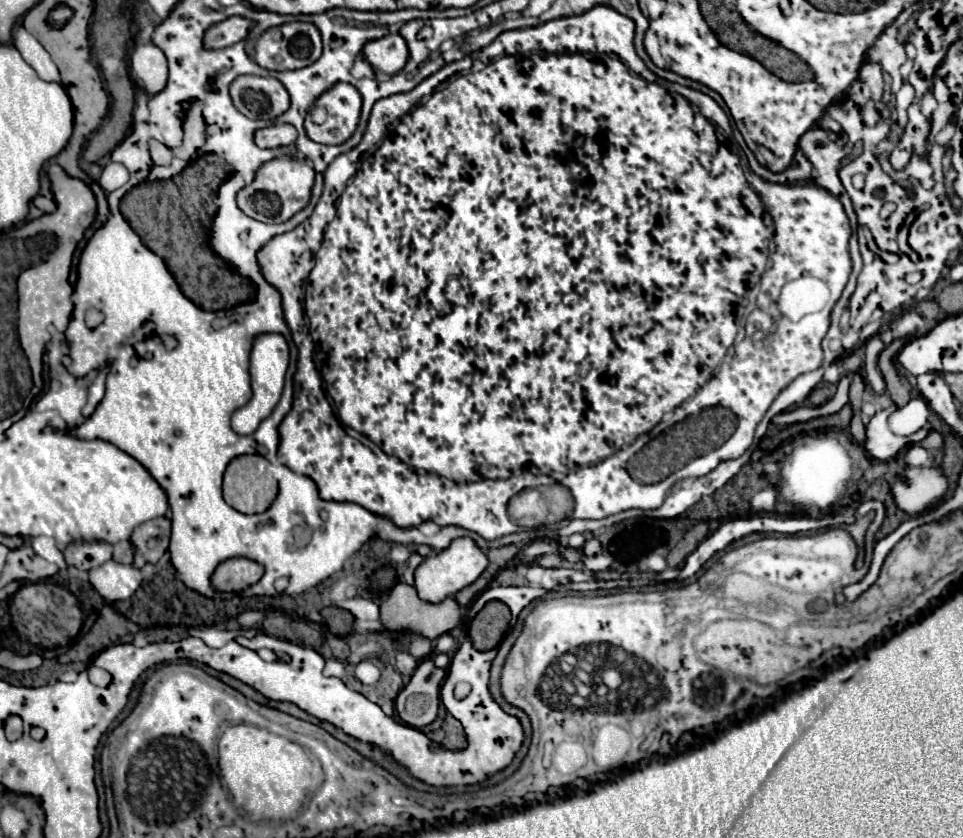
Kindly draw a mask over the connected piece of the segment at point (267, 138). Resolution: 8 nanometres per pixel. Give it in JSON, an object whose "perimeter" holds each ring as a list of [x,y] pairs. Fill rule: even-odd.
{"perimeter":[[[272,125],[256,131],[256,145],[262,149],[274,149],[296,143],[296,129],[292,125]]]}

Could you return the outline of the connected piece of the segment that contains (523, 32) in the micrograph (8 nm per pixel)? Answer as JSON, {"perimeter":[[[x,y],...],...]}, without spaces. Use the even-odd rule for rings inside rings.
{"perimeter":[[[596,5],[596,7],[592,7],[592,9],[590,9],[590,11],[588,11],[588,13],[582,13],[582,15],[580,15],[580,17],[562,17],[562,19],[556,19],[556,21],[548,21],[548,23],[544,23],[544,25],[538,25],[538,27],[528,27],[528,29],[514,29],[514,31],[506,31],[506,33],[502,33],[502,35],[498,35],[498,37],[496,37],[496,39],[494,39],[494,41],[492,41],[492,43],[490,43],[490,45],[488,45],[488,47],[484,47],[484,49],[480,49],[480,51],[476,51],[476,53],[472,53],[472,55],[468,55],[468,57],[464,57],[464,59],[460,59],[460,61],[454,61],[454,63],[448,63],[448,65],[446,65],[446,67],[442,67],[442,69],[440,69],[440,71],[436,71],[436,73],[434,73],[434,75],[430,75],[430,77],[426,77],[426,79],[424,79],[424,81],[422,81],[422,83],[420,83],[420,85],[416,85],[416,87],[414,87],[414,89],[412,89],[412,91],[408,91],[408,93],[398,93],[398,95],[390,95],[390,97],[386,97],[386,99],[380,99],[380,101],[378,101],[378,103],[376,103],[376,105],[374,105],[374,109],[372,109],[372,115],[370,115],[370,121],[368,121],[368,127],[366,127],[366,133],[364,133],[364,137],[362,137],[362,141],[360,141],[360,145],[358,145],[358,147],[356,147],[356,149],[352,149],[352,151],[348,151],[348,153],[366,153],[366,157],[362,157],[362,159],[360,159],[360,165],[358,165],[358,163],[356,163],[356,159],[354,159],[354,161],[352,161],[352,163],[348,163],[348,153],[344,153],[344,155],[340,155],[340,157],[336,157],[336,161],[332,161],[332,165],[328,165],[328,173],[326,173],[326,177],[324,177],[324,193],[322,193],[322,199],[320,199],[320,203],[318,203],[318,205],[316,205],[316,209],[314,209],[314,213],[312,213],[312,215],[310,215],[310,217],[308,217],[308,219],[306,219],[306,221],[304,221],[304,223],[300,223],[300,225],[298,225],[298,227],[296,227],[296,229],[292,229],[292,231],[288,231],[288,233],[282,233],[282,235],[276,235],[276,237],[274,237],[274,239],[272,239],[272,241],[268,241],[268,245],[264,245],[264,249],[260,249],[260,253],[258,253],[258,263],[260,263],[260,269],[262,269],[262,273],[264,273],[264,279],[266,279],[266,281],[268,281],[268,283],[270,283],[270,285],[274,285],[274,287],[276,287],[276,289],[278,289],[278,291],[280,291],[280,295],[282,295],[282,307],[284,307],[284,319],[286,319],[286,323],[288,323],[288,327],[290,327],[290,331],[292,331],[292,339],[294,339],[294,343],[296,343],[296,347],[298,347],[298,375],[296,375],[296,395],[294,395],[294,403],[292,403],[292,409],[290,409],[290,413],[288,413],[288,415],[286,415],[286,417],[284,417],[284,421],[282,421],[282,423],[280,423],[280,447],[278,447],[278,461],[280,461],[280,463],[282,463],[282,465],[286,465],[286,467],[288,467],[288,469],[292,469],[292,471],[294,471],[294,473],[298,473],[298,475],[306,475],[306,477],[310,477],[310,479],[312,479],[312,481],[314,481],[314,483],[316,483],[316,485],[318,485],[318,491],[320,491],[320,497],[322,497],[322,499],[326,499],[326,501],[352,501],[352,503],[358,503],[358,505],[362,505],[362,507],[364,507],[364,509],[368,509],[368,511],[374,511],[374,513],[380,513],[380,515],[386,515],[386,517],[392,517],[392,521],[396,521],[396,525],[420,525],[420,523],[422,523],[422,521],[428,521],[428,519],[430,519],[430,521],[434,521],[434,523],[436,523],[436,525],[440,525],[440,527],[444,527],[444,525],[460,525],[460,527],[464,527],[464,529],[468,529],[468,531],[474,531],[474,533],[478,533],[478,535],[480,535],[480,537],[484,537],[484,539],[488,539],[488,541],[490,541],[490,539],[498,539],[498,537],[504,537],[504,535],[510,535],[510,533],[516,533],[516,531],[518,531],[518,525],[516,525],[516,523],[512,523],[512,521],[510,521],[510,517],[508,517],[508,513],[506,513],[506,505],[508,505],[508,501],[510,501],[510,497],[512,497],[512,495],[516,495],[516,493],[520,493],[520,491],[522,491],[522,489],[526,489],[526,487],[538,487],[538,485],[552,485],[552,483],[562,483],[562,485],[564,485],[564,487],[568,487],[568,489],[570,489],[570,493],[572,493],[572,497],[574,497],[574,511],[572,511],[572,517],[570,517],[570,519],[604,519],[604,517],[608,517],[608,515],[614,515],[614,513],[620,513],[620,511],[626,511],[626,509],[658,509],[658,507],[660,507],[660,505],[662,505],[662,503],[664,503],[664,493],[666,493],[666,491],[668,491],[668,489],[670,489],[670,487],[672,487],[672,485],[674,485],[674,483],[676,483],[676,481],[678,481],[678,479],[686,479],[686,477],[702,477],[702,475],[708,475],[708,473],[710,473],[710,471],[714,471],[714,469],[716,469],[716,465],[718,465],[718,463],[722,463],[722,461],[732,461],[732,459],[738,459],[738,457],[740,457],[740,455],[744,455],[744,453],[746,453],[746,451],[748,451],[748,447],[750,447],[750,445],[752,445],[752,437],[754,437],[754,429],[756,429],[756,425],[758,425],[758,423],[760,423],[760,419],[762,419],[762,417],[764,417],[764,413],[766,413],[766,411],[768,411],[768,409],[770,409],[770,405],[772,405],[772,401],[774,401],[774,399],[776,399],[776,397],[778,397],[778,395],[780,395],[780,391],[784,391],[784,389],[786,389],[786,387],[788,387],[788,385],[790,385],[790,383],[792,383],[792,381],[794,381],[794,379],[796,379],[796,377],[798,377],[798,375],[802,375],[802,373],[806,373],[806,371],[814,371],[814,369],[818,369],[818,367],[820,367],[820,365],[822,365],[822,345],[820,345],[820,343],[822,343],[822,339],[824,339],[824,337],[826,337],[826,333],[828,333],[828,329],[830,329],[830,311],[832,311],[832,307],[834,307],[834,305],[836,305],[836,301],[838,301],[838,299],[840,299],[840,295],[842,295],[842,291],[844,291],[844,287],[846,287],[846,283],[848,283],[848,277],[850,277],[850,271],[852,271],[852,259],[850,259],[850,253],[848,253],[848,239],[850,239],[850,223],[848,223],[848,217],[846,217],[846,213],[844,213],[844,207],[842,207],[842,205],[840,205],[840,201],[836,201],[836,197],[832,197],[832,195],[830,195],[830,193],[828,193],[828,191],[824,191],[824,189],[820,189],[820,187],[816,187],[816,185],[774,185],[774,183],[766,183],[766,181],[762,181],[762,179],[760,179],[760,176],[758,176],[758,175],[756,175],[756,174],[755,174],[755,173],[754,173],[754,172],[753,172],[753,171],[751,171],[751,170],[750,170],[750,169],[749,169],[749,167],[748,167],[748,166],[749,166],[749,165],[748,165],[748,160],[747,160],[747,158],[746,158],[746,156],[745,156],[745,155],[744,155],[744,153],[743,153],[743,152],[742,152],[742,150],[741,150],[741,149],[740,149],[740,147],[739,147],[739,146],[738,146],[738,144],[731,144],[731,147],[732,147],[732,148],[735,148],[735,149],[736,149],[736,151],[737,151],[737,152],[738,152],[738,155],[739,155],[739,156],[740,156],[740,159],[738,159],[738,155],[736,155],[736,153],[734,153],[734,151],[732,151],[732,149],[730,149],[730,147],[728,147],[728,143],[726,143],[726,141],[724,141],[724,139],[720,139],[720,135],[718,135],[718,129],[716,129],[716,126],[718,126],[718,127],[720,127],[720,128],[721,128],[721,129],[723,129],[723,130],[724,130],[724,131],[726,131],[726,133],[729,133],[729,134],[731,134],[731,132],[732,132],[732,128],[731,128],[731,123],[730,123],[730,119],[729,119],[729,117],[728,117],[728,116],[727,116],[727,114],[726,114],[726,113],[725,113],[725,112],[724,112],[724,111],[723,111],[723,109],[722,109],[722,108],[721,108],[721,107],[720,107],[720,106],[719,106],[719,105],[718,105],[718,104],[717,104],[717,102],[716,102],[716,101],[714,101],[714,100],[713,100],[713,99],[712,99],[712,98],[711,98],[711,97],[709,97],[709,96],[708,96],[708,95],[705,95],[705,94],[703,94],[703,93],[701,93],[701,92],[700,92],[700,91],[697,91],[697,90],[694,90],[694,89],[692,89],[692,88],[689,88],[689,87],[686,87],[686,86],[682,86],[682,85],[674,85],[674,83],[668,83],[668,81],[664,81],[664,79],[658,79],[658,77],[657,77],[657,76],[656,76],[656,75],[655,75],[655,74],[654,74],[654,73],[652,73],[652,71],[650,71],[650,69],[648,69],[648,67],[646,67],[646,65],[644,65],[644,61],[642,61],[642,59],[640,59],[640,57],[638,57],[638,55],[636,55],[636,49],[634,49],[634,21],[632,21],[632,19],[630,19],[630,17],[624,17],[624,15],[622,15],[622,13],[616,13],[616,11],[614,11],[614,9],[612,9],[612,7],[606,7],[606,5]],[[474,61],[480,61],[480,63],[484,63],[484,67],[482,67],[482,69],[474,69],[474,65],[476,65],[476,63],[474,63]],[[428,189],[432,189],[432,201],[436,201],[436,205],[432,205],[432,209],[436,209],[436,213],[440,213],[440,209],[448,209],[448,213],[444,213],[444,217],[428,217]],[[390,209],[400,209],[400,211],[402,211],[402,213],[404,213],[404,217],[386,217],[386,215],[384,215],[384,213],[386,213],[386,211],[390,211]],[[306,277],[308,277],[308,283],[306,283],[306,315],[308,315],[308,319],[310,319],[310,331],[308,331],[308,319],[306,319],[306,317],[304,317],[304,307],[302,307],[302,303],[304,303],[304,291],[302,291],[302,283],[304,283],[304,279],[306,279]],[[800,277],[805,277],[805,279],[807,279],[807,278],[810,278],[810,277],[816,277],[816,279],[822,279],[822,281],[824,281],[824,283],[826,283],[826,285],[828,285],[828,289],[830,289],[830,297],[828,297],[828,303],[826,303],[826,305],[824,305],[824,307],[822,307],[822,309],[820,309],[820,311],[816,311],[816,313],[812,313],[812,315],[806,315],[806,317],[804,317],[804,319],[800,319],[800,321],[798,321],[798,323],[792,323],[792,321],[790,321],[790,319],[786,319],[786,317],[784,317],[784,315],[781,315],[781,314],[780,314],[780,312],[779,312],[779,310],[778,310],[778,308],[777,308],[777,307],[778,307],[778,298],[779,298],[779,296],[780,296],[780,293],[781,293],[781,289],[782,289],[782,287],[783,287],[783,286],[784,286],[784,285],[785,285],[785,284],[786,284],[786,283],[788,283],[788,282],[790,282],[790,281],[792,281],[792,279],[798,279],[798,278],[800,278]],[[758,301],[760,301],[760,311],[764,311],[764,305],[762,305],[762,303],[764,303],[764,301],[766,301],[766,303],[772,303],[772,305],[774,305],[774,307],[776,307],[776,313],[774,313],[774,317],[770,317],[770,321],[764,321],[764,319],[762,319],[762,321],[758,321],[758,327],[754,327],[754,329],[752,329],[752,311],[754,311],[754,309],[756,309],[756,307],[758,307]],[[314,359],[316,359],[316,363],[318,363],[318,367],[320,367],[320,373],[322,373],[322,377],[324,377],[324,383],[326,383],[326,391],[328,391],[328,393],[330,393],[330,397],[332,397],[332,399],[334,399],[334,401],[336,401],[336,407],[338,407],[338,417],[340,417],[340,421],[344,421],[344,425],[348,425],[348,427],[352,427],[352,429],[356,429],[356,431],[358,431],[358,433],[362,433],[362,435],[366,435],[366,437],[368,437],[368,439],[370,439],[370,441],[374,441],[374,443],[376,443],[376,445],[378,445],[378,447],[380,447],[380,449],[382,449],[382,451],[380,451],[380,449],[378,449],[378,447],[376,447],[376,445],[374,445],[374,443],[370,443],[370,441],[368,441],[368,445],[366,445],[366,443],[364,443],[364,441],[360,441],[360,439],[356,439],[356,437],[352,437],[352,435],[348,435],[348,433],[346,433],[346,429],[344,429],[344,425],[342,425],[342,423],[340,423],[340,421],[338,421],[338,417],[336,417],[336,415],[334,415],[334,411],[332,411],[332,405],[330,405],[330,401],[328,401],[328,397],[326,397],[326,391],[324,391],[324,385],[322,385],[322,377],[320,377],[320,373],[318,373],[318,369],[316,369],[316,375],[314,375],[314,371],[308,371],[308,369],[300,369],[300,363],[306,363],[306,365],[314,365]],[[736,419],[738,419],[738,425],[736,425],[736,429],[734,429],[734,433],[730,433],[730,435],[726,435],[726,427],[728,427],[728,421],[736,421]],[[648,445],[652,445],[652,449],[654,449],[654,453],[646,453],[646,451],[644,451],[644,449],[642,449],[642,447],[648,447]],[[550,473],[566,473],[566,477],[564,477],[564,479],[562,479],[562,481],[556,481],[556,479],[552,479],[552,477],[550,477]],[[444,479],[448,479],[448,481],[450,481],[450,485],[446,485],[446,483],[444,483]]]}

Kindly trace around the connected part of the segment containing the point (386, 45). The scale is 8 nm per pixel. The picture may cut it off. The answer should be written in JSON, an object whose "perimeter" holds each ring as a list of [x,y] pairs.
{"perimeter":[[[390,33],[382,39],[368,41],[368,45],[364,45],[364,57],[376,71],[396,75],[408,63],[410,51],[406,39],[400,33]]]}

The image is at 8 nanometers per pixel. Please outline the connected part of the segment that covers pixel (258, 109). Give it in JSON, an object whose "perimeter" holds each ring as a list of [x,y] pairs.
{"perimeter":[[[238,77],[230,85],[230,95],[236,109],[248,119],[272,121],[290,109],[290,95],[274,77]]]}

